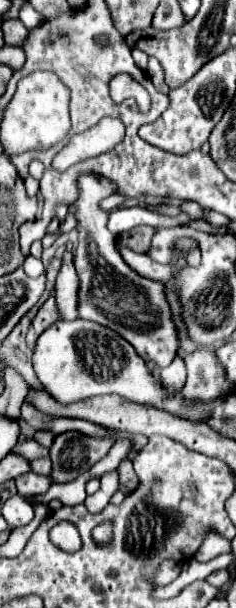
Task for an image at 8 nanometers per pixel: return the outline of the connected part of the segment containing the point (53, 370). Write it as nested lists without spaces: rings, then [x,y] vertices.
[[[57,321],[49,329],[45,329],[37,339],[33,367],[45,391],[65,405],[95,395],[115,393],[127,401],[151,403],[159,409],[167,409],[191,421],[203,421],[203,417],[207,415],[207,409],[195,409],[195,413],[187,413],[187,409],[181,409],[185,401],[181,393],[179,397],[167,397],[167,401],[163,401],[163,393],[159,393],[159,379],[147,371],[145,361],[135,353],[135,349],[131,349],[131,345],[127,345],[127,341],[123,341],[123,337],[119,337],[115,331],[93,321]]]

